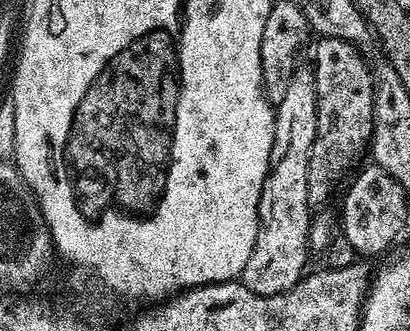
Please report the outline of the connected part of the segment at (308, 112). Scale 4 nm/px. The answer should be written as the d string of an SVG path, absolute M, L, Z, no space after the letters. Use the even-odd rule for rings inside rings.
M300 66L289 82L289 90L285 90L285 98L281 98L275 108L271 161L259 199L257 242L241 273L241 283L258 296L288 292L305 275L303 263L309 253L307 234L313 219L313 209L309 202L309 154L313 150L316 134L315 74L310 67Z

